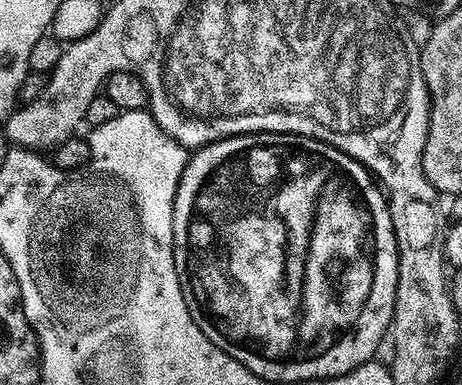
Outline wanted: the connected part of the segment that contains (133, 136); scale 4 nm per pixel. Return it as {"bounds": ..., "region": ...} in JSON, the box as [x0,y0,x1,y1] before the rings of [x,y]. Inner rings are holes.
{"bounds":[87,110,190,232],"region":[[[149,110],[118,111],[111,122],[103,122],[103,126],[92,129],[87,139],[89,154],[97,155],[100,164],[125,172],[125,176],[137,184],[137,192],[141,192],[141,208],[145,208],[145,228],[149,228],[149,232],[169,232],[169,225],[173,223],[169,216],[169,204],[176,206],[181,176],[190,153],[153,121],[153,113]]]}

